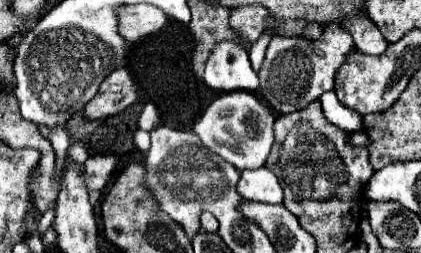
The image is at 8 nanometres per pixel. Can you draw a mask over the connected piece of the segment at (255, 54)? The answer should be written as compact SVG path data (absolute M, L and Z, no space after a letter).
M264 30L264 36L260 36L254 44L252 44L252 48L248 50L248 54L250 54L250 62L252 62L252 68L258 72L260 70L260 64L262 64L262 60L264 60L264 52L266 52L266 46L268 46L268 42L274 38L274 30Z

